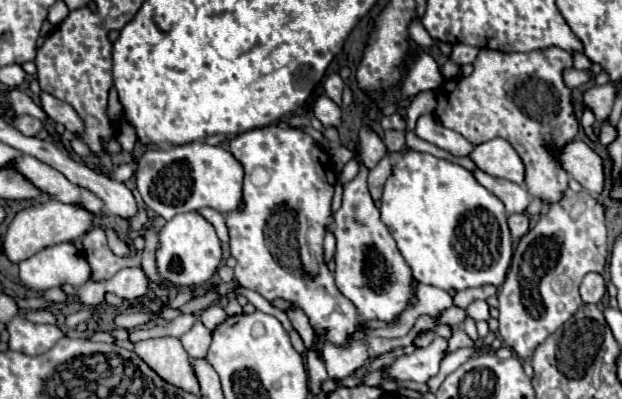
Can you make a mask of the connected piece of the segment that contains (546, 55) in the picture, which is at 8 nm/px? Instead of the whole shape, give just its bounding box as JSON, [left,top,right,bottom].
[437,46,577,204]

